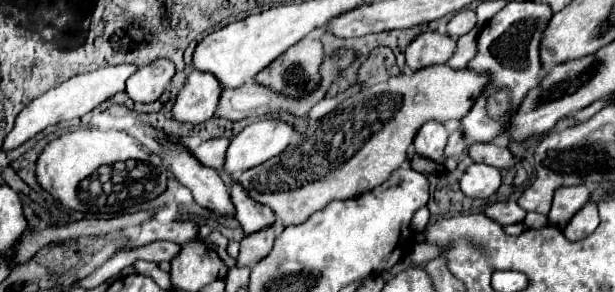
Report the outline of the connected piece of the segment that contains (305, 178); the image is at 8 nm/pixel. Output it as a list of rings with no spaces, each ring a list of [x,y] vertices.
[[[435,64],[417,70],[413,76],[401,74],[365,86],[339,102],[327,118],[301,132],[281,156],[245,170],[233,176],[233,180],[239,182],[253,200],[269,206],[281,224],[301,224],[317,212],[317,208],[325,208],[329,200],[359,196],[383,184],[391,172],[407,160],[409,146],[425,122],[435,120],[447,124],[449,120],[461,120],[489,82],[487,72],[473,68],[455,70],[447,64]]]

